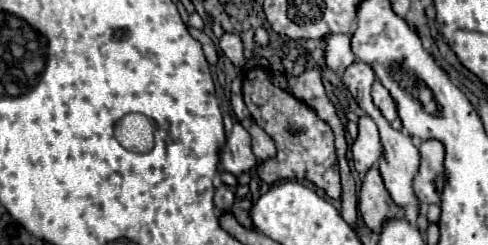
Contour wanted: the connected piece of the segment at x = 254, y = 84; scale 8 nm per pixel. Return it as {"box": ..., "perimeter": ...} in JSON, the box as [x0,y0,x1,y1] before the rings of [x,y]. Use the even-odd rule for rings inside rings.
{"box":[242,69,340,199],"perimeter":[[[252,69],[242,83],[244,103],[252,119],[272,137],[276,143],[276,157],[258,165],[256,173],[264,183],[276,183],[286,179],[308,179],[320,187],[330,199],[340,199],[340,173],[334,147],[334,131],[302,101],[274,87],[266,69]]]}

